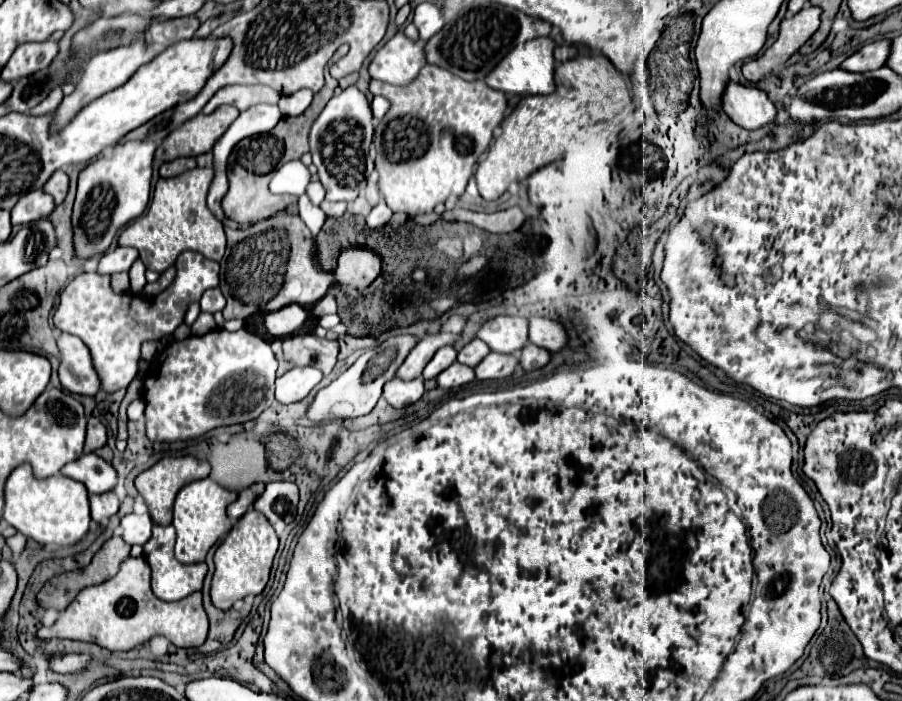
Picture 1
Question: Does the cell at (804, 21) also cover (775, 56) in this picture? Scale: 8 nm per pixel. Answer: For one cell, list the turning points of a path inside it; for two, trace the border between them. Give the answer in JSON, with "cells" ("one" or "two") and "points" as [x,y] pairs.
{"cells":"one","points":[[793,39]]}

